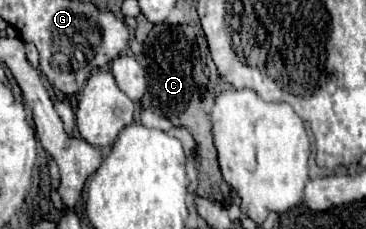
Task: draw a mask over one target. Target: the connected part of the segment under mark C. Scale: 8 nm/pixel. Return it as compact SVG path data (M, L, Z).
M155 25L143 43L143 55L147 59L147 91L151 95L153 111L167 117L173 125L185 127L197 143L197 185L195 195L219 201L223 205L231 203L231 187L221 177L217 165L217 153L213 147L211 119L209 111L213 107L215 91L209 89L209 79L201 69L199 49L191 31L179 25Z

